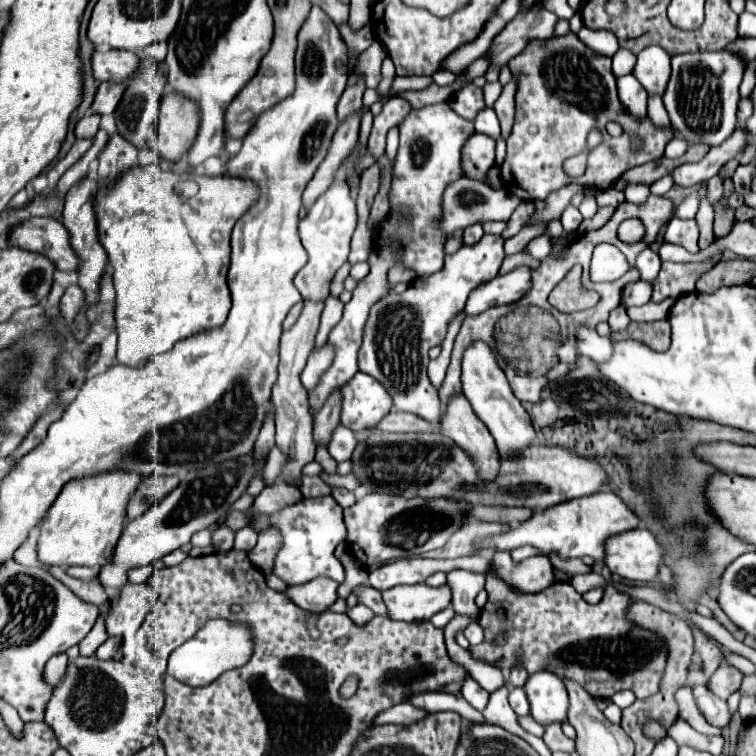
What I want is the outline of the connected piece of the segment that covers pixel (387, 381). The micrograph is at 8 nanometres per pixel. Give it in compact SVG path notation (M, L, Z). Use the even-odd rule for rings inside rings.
M484 235L474 245L464 245L452 255L446 255L444 269L434 275L416 277L410 287L396 295L390 291L380 299L368 317L364 329L364 343L358 353L358 367L362 373L372 375L390 393L398 411L414 413L426 421L440 419L440 399L436 387L428 379L428 351L440 345L446 335L448 321L464 309L472 287L498 275L504 261L504 239L500 235ZM424 325L424 335L422 335Z

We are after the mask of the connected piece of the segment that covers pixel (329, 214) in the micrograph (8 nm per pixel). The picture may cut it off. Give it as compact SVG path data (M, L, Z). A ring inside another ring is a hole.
M332 183L330 189L308 209L300 221L300 239L308 251L308 263L296 273L294 285L302 299L324 301L330 295L330 281L334 273L346 263L350 251L350 237L356 229L356 203L342 183Z

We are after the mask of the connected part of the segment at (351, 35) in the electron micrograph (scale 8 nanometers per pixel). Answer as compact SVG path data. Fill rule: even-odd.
M344 23L338 29L340 29L340 33L342 33L342 37L344 37L344 41L346 41L346 45L348 45L350 51L362 53L364 49L368 49L376 41L376 35L374 35L372 25L364 25L360 31L352 31L350 25Z

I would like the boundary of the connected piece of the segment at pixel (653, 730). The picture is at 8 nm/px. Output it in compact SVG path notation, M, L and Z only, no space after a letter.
M648 721L648 723L644 725L644 735L650 737L654 743L660 743L660 741L668 735L668 731L666 731L666 727L662 727L660 723L656 723L656 721Z

